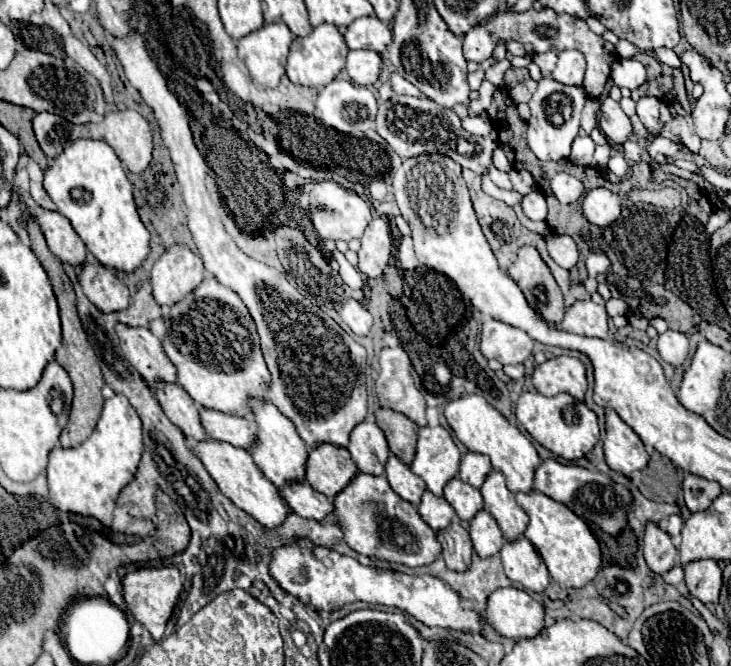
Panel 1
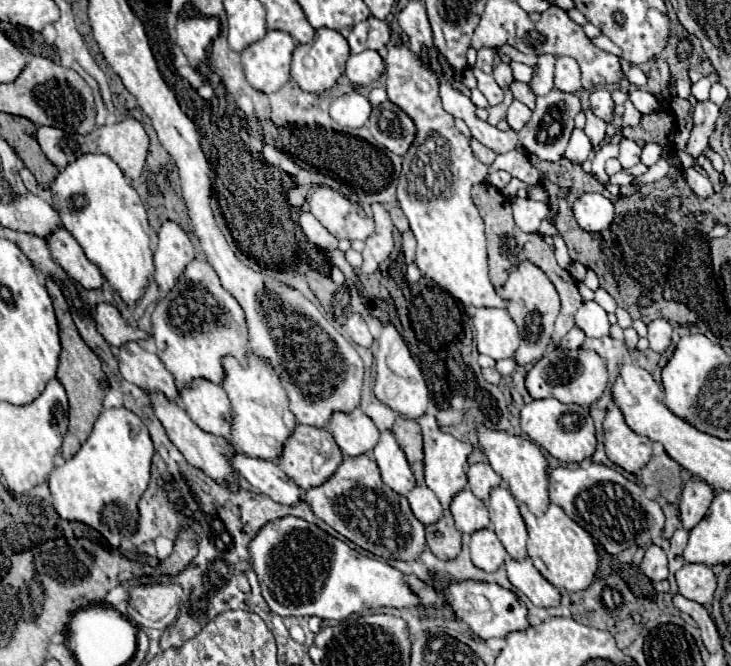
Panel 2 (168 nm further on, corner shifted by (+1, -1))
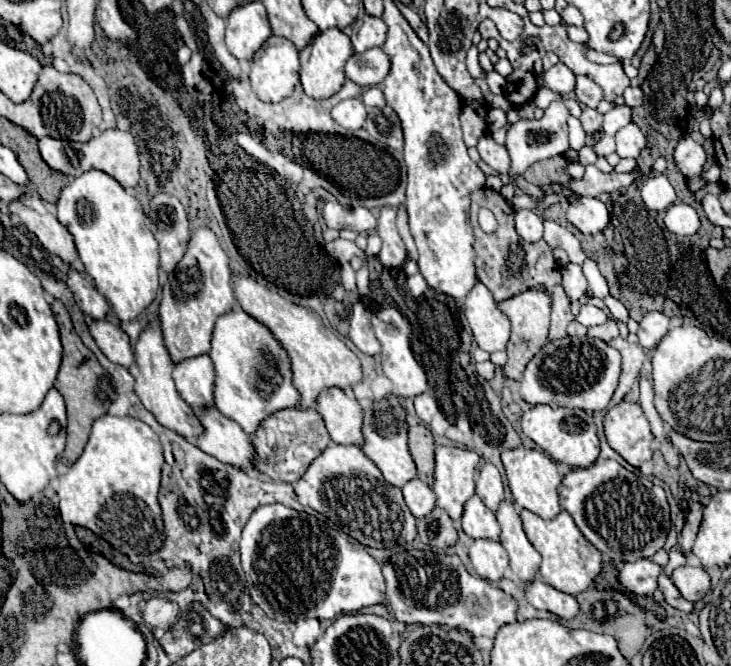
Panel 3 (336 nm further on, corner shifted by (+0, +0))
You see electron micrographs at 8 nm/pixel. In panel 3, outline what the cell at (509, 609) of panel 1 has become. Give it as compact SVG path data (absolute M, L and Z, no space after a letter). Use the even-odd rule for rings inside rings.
M394 549L390 561L382 567L384 579L386 579L386 595L388 595L388 607L392 609L394 617L406 625L420 623L420 625L446 625L446 627L460 627L466 629L472 637L488 637L494 639L496 631L502 625L514 623L518 613L518 603L514 597L504 593L498 587L492 587L490 581L482 577L470 575L458 555L436 555L436 553L424 553L418 549Z

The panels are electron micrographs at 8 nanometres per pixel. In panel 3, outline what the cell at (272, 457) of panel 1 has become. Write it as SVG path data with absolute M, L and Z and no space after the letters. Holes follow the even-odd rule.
M240 305L216 321L210 359L216 367L214 403L218 411L236 421L244 433L254 435L256 427L260 427L268 415L298 405L300 395L292 385L290 359L286 351L270 331L246 315Z

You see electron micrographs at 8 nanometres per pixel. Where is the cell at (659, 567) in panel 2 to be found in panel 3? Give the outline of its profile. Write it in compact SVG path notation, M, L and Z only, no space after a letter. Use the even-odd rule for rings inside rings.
M638 559L634 563L624 563L624 567L620 569L620 585L630 591L630 593L636 593L636 595L652 595L658 587L656 579L660 577L662 573L662 567L658 563L654 563L652 559Z

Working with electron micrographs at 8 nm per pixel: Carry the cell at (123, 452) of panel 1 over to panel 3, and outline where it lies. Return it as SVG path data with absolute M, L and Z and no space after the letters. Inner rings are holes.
M102 415L94 421L90 439L84 447L84 453L78 457L74 465L70 465L68 473L58 477L58 511L64 523L80 525L102 539L106 539L112 547L120 549L122 553L130 555L130 549L136 553L150 553L162 547L164 529L160 519L160 505L158 505L158 489L160 489L160 469L164 465L162 447L158 435L140 419L136 417L112 417Z

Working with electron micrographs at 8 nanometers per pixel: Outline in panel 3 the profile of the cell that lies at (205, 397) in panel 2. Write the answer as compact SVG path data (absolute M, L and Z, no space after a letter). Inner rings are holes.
M208 355L184 359L174 367L174 383L180 397L192 407L214 407L212 391L216 383L216 371Z

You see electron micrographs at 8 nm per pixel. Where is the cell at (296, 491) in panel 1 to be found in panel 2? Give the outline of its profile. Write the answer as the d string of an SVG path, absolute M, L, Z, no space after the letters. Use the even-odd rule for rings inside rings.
M235 452L231 458L235 472L245 478L255 490L271 496L279 504L297 504L303 498L303 490L287 478L287 474L271 460L251 458L243 452Z

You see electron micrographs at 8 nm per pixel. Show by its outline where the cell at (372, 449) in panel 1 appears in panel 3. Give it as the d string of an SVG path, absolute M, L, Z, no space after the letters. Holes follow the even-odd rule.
M326 389L318 397L318 413L322 415L330 439L340 445L362 445L362 407L342 389Z

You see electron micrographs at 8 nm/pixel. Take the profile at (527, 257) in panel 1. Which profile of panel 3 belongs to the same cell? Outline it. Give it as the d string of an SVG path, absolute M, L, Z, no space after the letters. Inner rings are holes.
M534 287L528 291L522 291L520 295L514 295L498 305L504 315L512 323L512 337L508 343L508 363L504 367L504 373L512 379L522 379L522 373L528 365L528 361L548 343L548 327L550 327L550 311L552 311L552 295L544 291L544 287Z

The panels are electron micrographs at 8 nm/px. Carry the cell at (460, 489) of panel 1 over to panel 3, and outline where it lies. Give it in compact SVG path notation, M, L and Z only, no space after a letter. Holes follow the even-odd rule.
M480 497L468 499L464 505L464 515L460 519L462 531L472 539L498 539L500 527L496 515L480 501Z

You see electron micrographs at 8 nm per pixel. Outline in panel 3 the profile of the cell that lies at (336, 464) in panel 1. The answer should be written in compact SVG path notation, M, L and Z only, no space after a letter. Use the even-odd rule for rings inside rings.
M292 407L276 411L264 419L260 429L252 435L252 443L256 447L254 465L260 475L272 481L296 483L310 467L310 463L324 451L324 447L330 445L330 439L324 427L324 419L320 419L320 413L316 409L302 411L300 407Z

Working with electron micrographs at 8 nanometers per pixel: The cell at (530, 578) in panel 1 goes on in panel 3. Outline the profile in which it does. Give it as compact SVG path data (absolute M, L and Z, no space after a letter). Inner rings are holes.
M532 579L532 583L526 583L524 589L526 589L526 599L536 609L546 609L562 619L572 619L578 613L578 603L572 595L562 593L540 579Z

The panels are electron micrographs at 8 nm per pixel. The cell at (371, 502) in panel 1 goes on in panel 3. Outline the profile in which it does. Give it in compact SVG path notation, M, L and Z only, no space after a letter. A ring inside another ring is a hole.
M330 443L326 451L312 461L304 477L294 485L294 491L302 505L322 513L366 547L394 549L406 547L416 539L416 519L404 503L402 491L384 481L380 469L358 445Z

